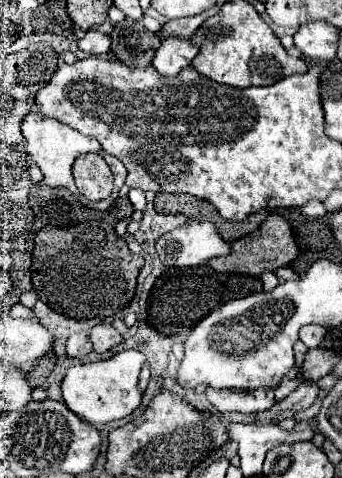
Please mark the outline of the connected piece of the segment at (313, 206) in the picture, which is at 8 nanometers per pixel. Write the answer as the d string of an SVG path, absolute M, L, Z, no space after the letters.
M310 200L306 206L300 208L300 212L302 212L304 216L308 216L308 218L320 218L320 216L326 214L326 206L324 206L324 202L320 202L320 200Z

